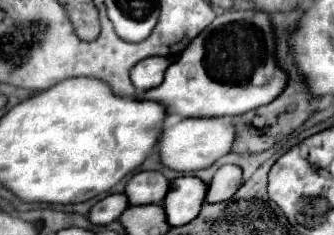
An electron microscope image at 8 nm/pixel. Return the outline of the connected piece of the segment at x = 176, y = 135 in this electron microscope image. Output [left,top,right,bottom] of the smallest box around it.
[159,117,235,171]

